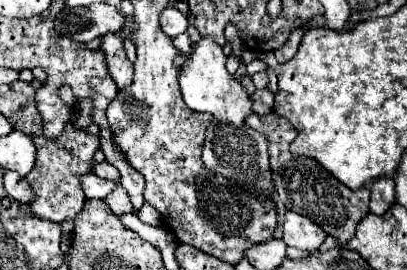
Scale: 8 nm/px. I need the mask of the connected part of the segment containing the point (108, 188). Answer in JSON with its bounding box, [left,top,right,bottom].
[82,174,116,198]

